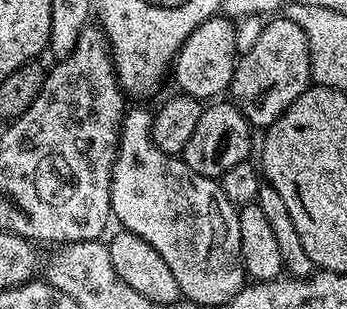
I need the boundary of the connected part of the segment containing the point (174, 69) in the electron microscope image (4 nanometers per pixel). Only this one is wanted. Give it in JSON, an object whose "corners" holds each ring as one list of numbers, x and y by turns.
{"corners":[[214,16,195,28,195,32,191,32,189,39,181,45,177,61,171,67,171,78,177,81,176,89,180,93,190,94,192,98,213,100,220,95,217,94,220,90,228,91,229,81,233,78,233,67,237,65,239,57,233,27,234,23,228,17]]}

